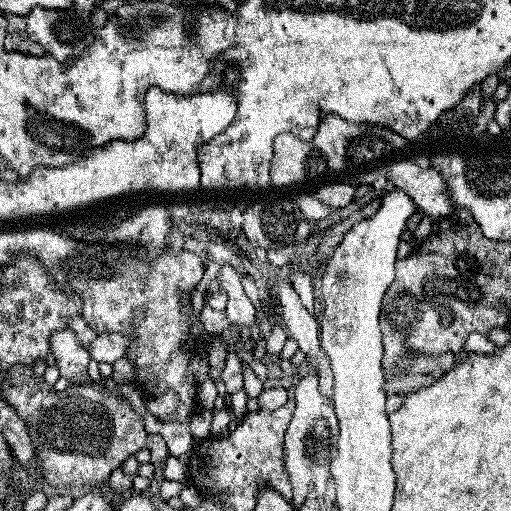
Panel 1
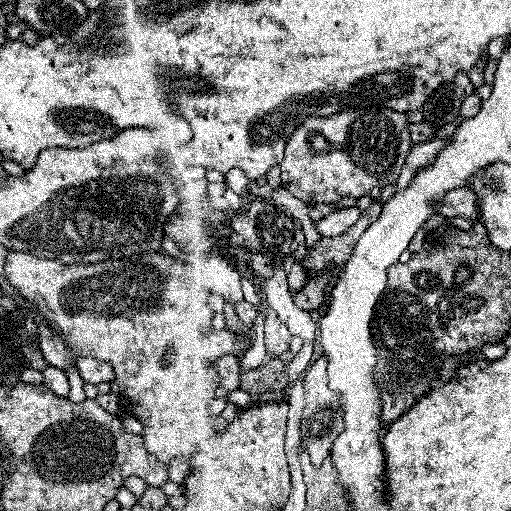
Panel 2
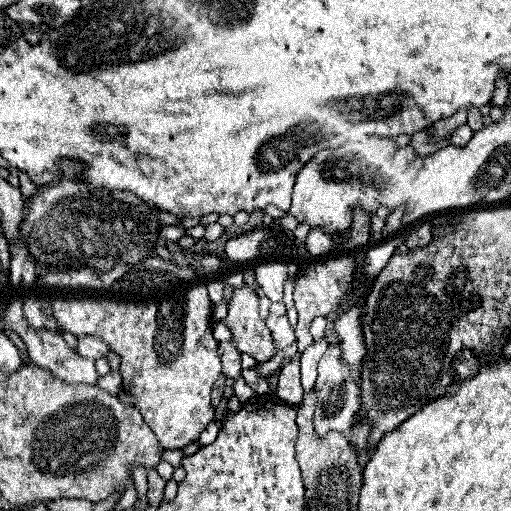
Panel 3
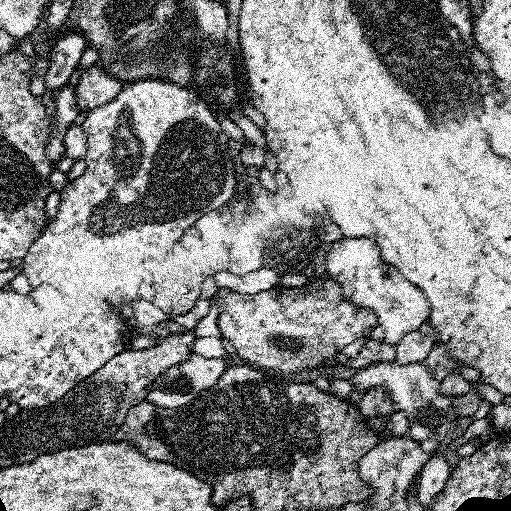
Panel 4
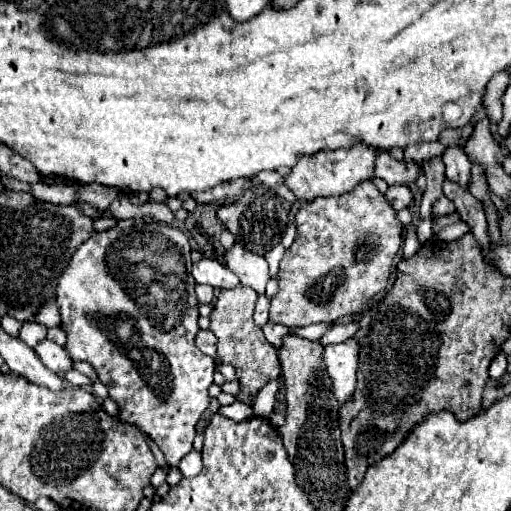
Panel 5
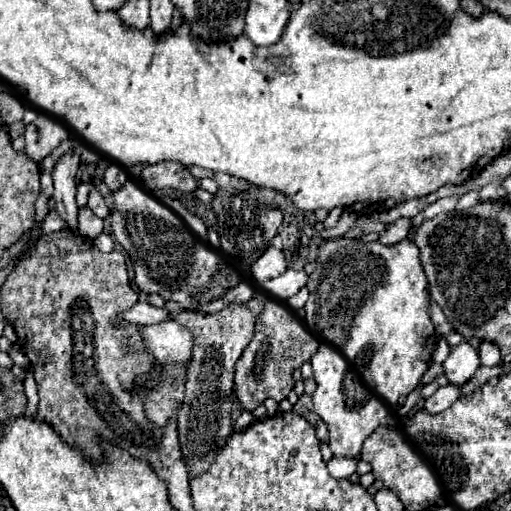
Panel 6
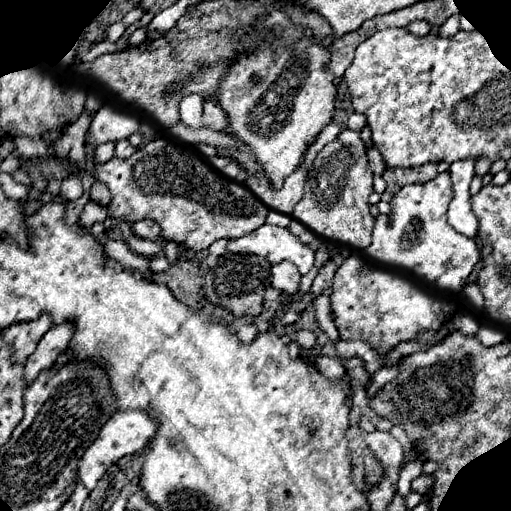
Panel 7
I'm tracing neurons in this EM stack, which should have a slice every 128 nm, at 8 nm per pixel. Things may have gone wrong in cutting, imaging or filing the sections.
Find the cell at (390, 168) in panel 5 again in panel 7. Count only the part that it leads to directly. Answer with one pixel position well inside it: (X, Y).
(148, 229)

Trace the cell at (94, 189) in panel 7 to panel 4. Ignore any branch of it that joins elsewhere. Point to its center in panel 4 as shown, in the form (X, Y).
(373, 352)

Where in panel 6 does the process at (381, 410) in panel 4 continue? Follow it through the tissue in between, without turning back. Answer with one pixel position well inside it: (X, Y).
(81, 193)

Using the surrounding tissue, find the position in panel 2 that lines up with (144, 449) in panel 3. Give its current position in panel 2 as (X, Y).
(142, 469)

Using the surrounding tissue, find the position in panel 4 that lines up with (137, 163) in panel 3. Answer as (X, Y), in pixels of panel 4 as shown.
(299, 96)

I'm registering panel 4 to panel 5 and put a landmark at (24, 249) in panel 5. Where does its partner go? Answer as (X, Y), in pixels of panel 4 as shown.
(155, 47)

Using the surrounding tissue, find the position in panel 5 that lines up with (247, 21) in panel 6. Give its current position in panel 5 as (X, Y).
(253, 11)

